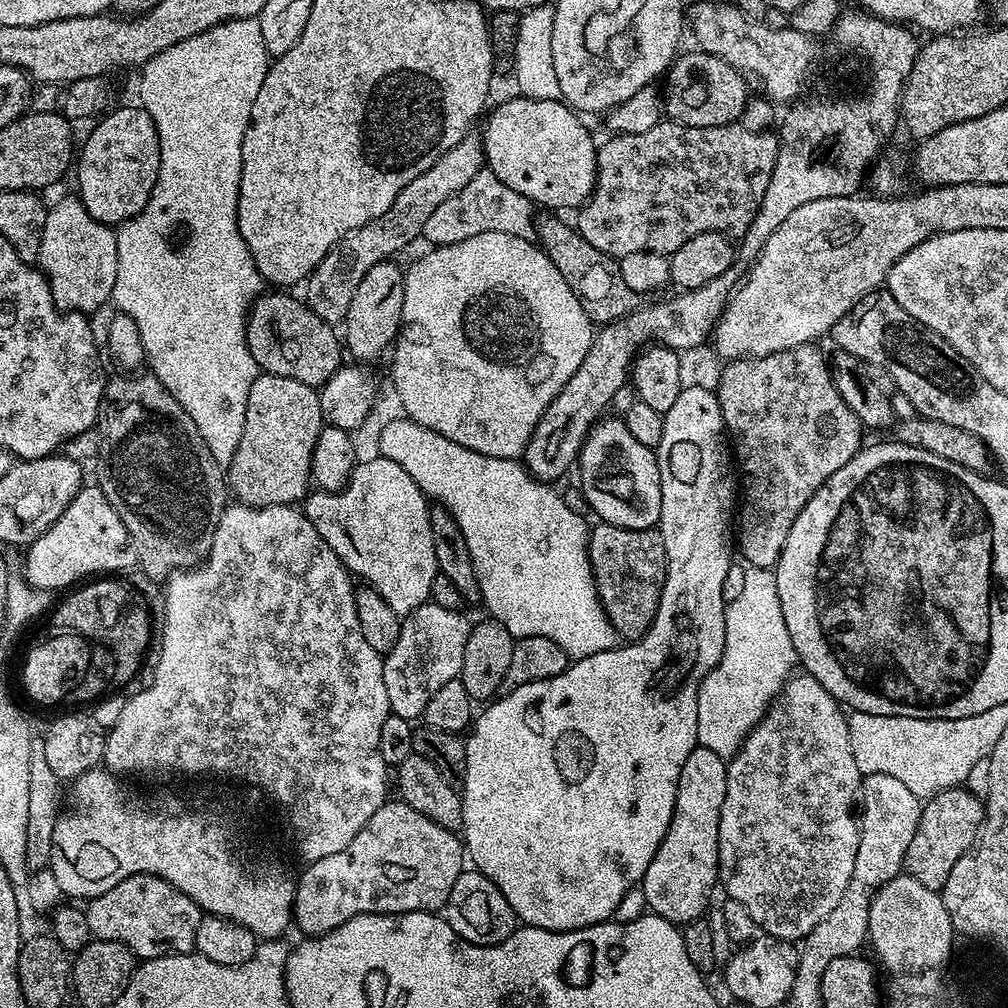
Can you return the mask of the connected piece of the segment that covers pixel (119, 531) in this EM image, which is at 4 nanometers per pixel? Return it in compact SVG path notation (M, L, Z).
M81 487L74 502L66 506L62 518L46 534L27 545L28 557L24 560L22 576L33 588L68 590L97 574L120 574L116 572L133 567L132 539L126 526L122 526L122 518L118 518L118 510L106 502L106 494L102 494L100 487L88 487Z

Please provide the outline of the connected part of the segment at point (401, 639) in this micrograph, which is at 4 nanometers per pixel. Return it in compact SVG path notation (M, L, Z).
M431 602L418 606L410 615L400 622L398 642L384 656L384 677L386 678L386 698L391 715L419 721L426 710L426 702L434 698L437 690L442 690L446 682L457 679L462 670L462 654L466 654L466 638L470 620L464 617L463 611L446 610L446 606L438 606Z

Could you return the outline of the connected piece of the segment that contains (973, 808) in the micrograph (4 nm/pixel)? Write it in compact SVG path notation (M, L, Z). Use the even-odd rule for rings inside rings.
M967 787L947 788L937 796L929 796L920 809L918 830L910 850L904 855L903 871L922 882L934 892L940 892L950 878L950 870L967 852L973 851L974 845L984 825L985 801L969 792Z

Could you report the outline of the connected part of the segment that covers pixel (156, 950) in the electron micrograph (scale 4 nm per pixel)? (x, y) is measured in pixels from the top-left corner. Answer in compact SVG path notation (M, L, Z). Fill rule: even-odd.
M131 876L106 894L87 901L90 930L97 940L122 942L141 961L164 955L186 955L196 946L201 910L192 899L182 894L170 882L157 876Z

